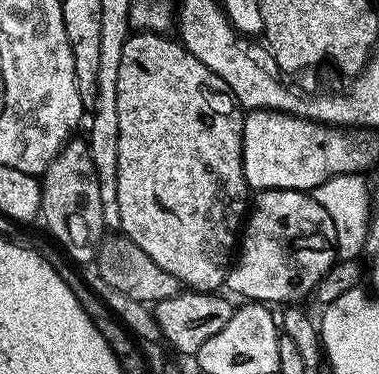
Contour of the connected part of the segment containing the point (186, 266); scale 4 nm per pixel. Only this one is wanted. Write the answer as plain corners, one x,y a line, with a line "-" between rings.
135,31
130,34
125,43
125,47
121,51
121,68
117,71
117,123
119,124
119,138
117,139
117,203
119,204
119,224
118,228
128,237
133,243
137,243
137,247
141,247
141,251
145,251
145,255
149,255
149,259
153,259
153,263
157,263
157,267
161,267
169,275
173,275
179,281
183,282
184,286
190,287
195,291
215,291
224,284
227,280
227,271
233,261
233,250
237,245
237,229
235,233
235,224
240,224
241,218
245,213
245,205
243,209
243,196
249,193
249,186
245,178
243,178
243,118
244,114
239,113
239,109
235,106
235,101
232,94
229,92
223,81
216,73
211,73
209,67
205,67
201,62
185,49
178,40
172,39
170,36
161,33
148,33
146,31

